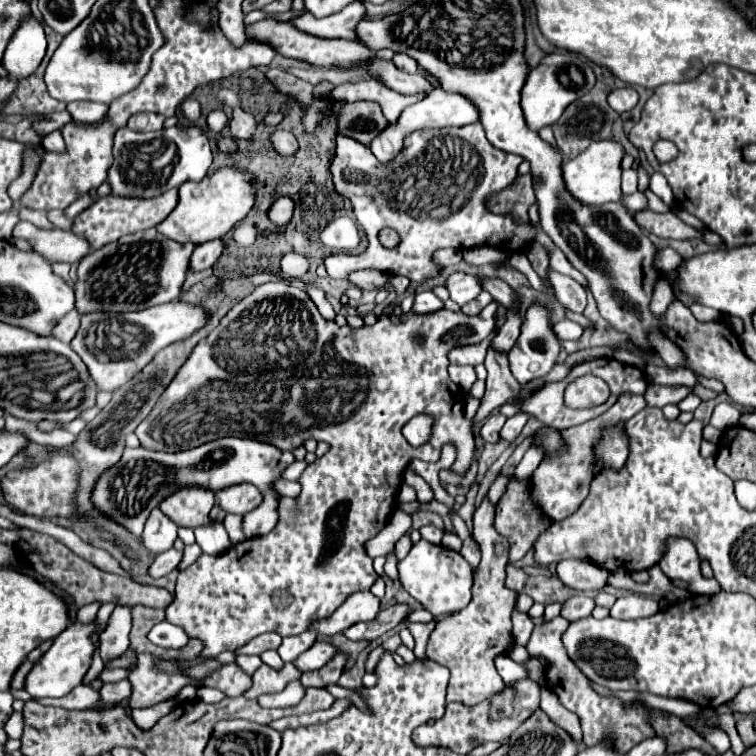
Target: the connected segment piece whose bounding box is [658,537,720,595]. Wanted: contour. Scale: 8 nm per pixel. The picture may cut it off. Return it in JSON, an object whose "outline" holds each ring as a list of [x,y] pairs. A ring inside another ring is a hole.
{"outline":[[[668,537],[664,545],[664,553],[660,559],[660,569],[666,573],[668,579],[682,579],[688,583],[690,593],[712,595],[718,593],[718,581],[706,579],[700,571],[700,557],[690,539],[684,537]]]}

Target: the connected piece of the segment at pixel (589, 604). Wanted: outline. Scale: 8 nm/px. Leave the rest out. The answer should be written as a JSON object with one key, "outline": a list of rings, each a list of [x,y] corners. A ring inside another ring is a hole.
{"outline":[[[576,595],[576,597],[570,597],[568,601],[564,601],[562,605],[562,617],[568,619],[568,621],[580,621],[584,617],[590,617],[592,611],[594,611],[596,603],[592,597],[588,595]]]}

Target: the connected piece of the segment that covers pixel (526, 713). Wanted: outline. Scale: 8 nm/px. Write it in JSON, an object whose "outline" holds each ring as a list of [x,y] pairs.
{"outline":[[[520,679],[512,687],[504,685],[504,689],[490,699],[466,707],[462,703],[450,703],[446,715],[436,721],[434,725],[422,725],[412,733],[412,741],[418,747],[450,747],[454,753],[470,753],[478,743],[486,741],[506,741],[514,729],[518,729],[536,709],[540,703],[540,689],[530,679]]]}

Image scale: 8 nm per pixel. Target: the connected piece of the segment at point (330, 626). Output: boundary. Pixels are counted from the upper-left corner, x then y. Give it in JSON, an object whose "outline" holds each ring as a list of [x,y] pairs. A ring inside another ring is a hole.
{"outline":[[[358,591],[350,595],[350,599],[346,599],[346,603],[338,607],[334,615],[330,615],[330,619],[314,623],[314,629],[322,635],[342,633],[352,623],[374,619],[374,615],[378,615],[378,609],[380,609],[380,599],[376,595],[372,595],[370,591]]]}

